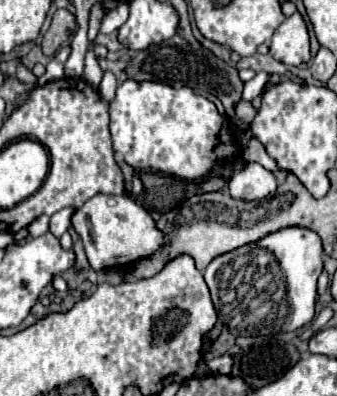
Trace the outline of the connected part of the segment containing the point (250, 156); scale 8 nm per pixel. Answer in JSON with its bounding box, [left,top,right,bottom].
[243,138,281,170]

